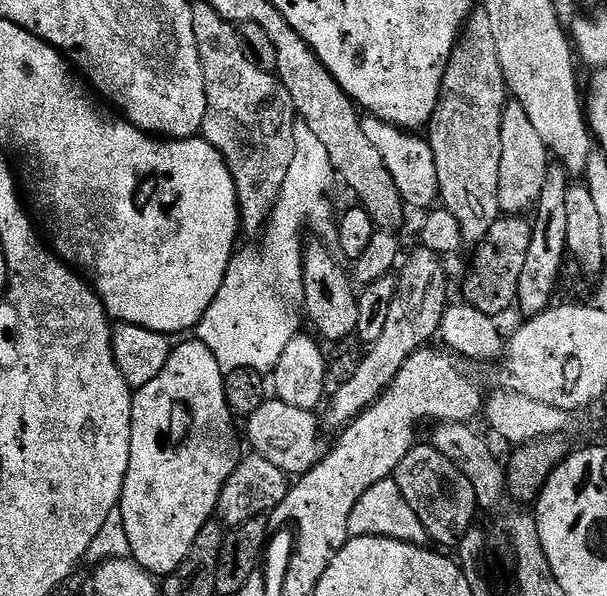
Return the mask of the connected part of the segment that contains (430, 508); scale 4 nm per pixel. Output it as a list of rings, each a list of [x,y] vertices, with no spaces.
[[[417,445],[406,453],[406,457],[402,457],[394,478],[402,497],[406,499],[406,505],[418,513],[418,521],[422,521],[427,529],[429,540],[433,544],[441,543],[436,544],[441,548],[455,548],[460,538],[473,526],[472,518],[478,514],[478,508],[474,485],[470,485],[454,461],[442,457],[442,453],[431,445]]]

